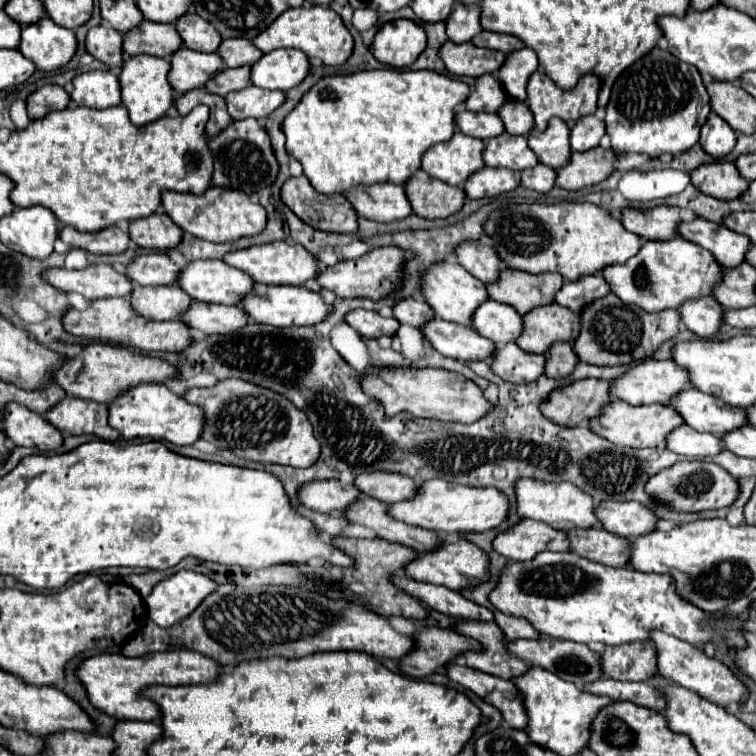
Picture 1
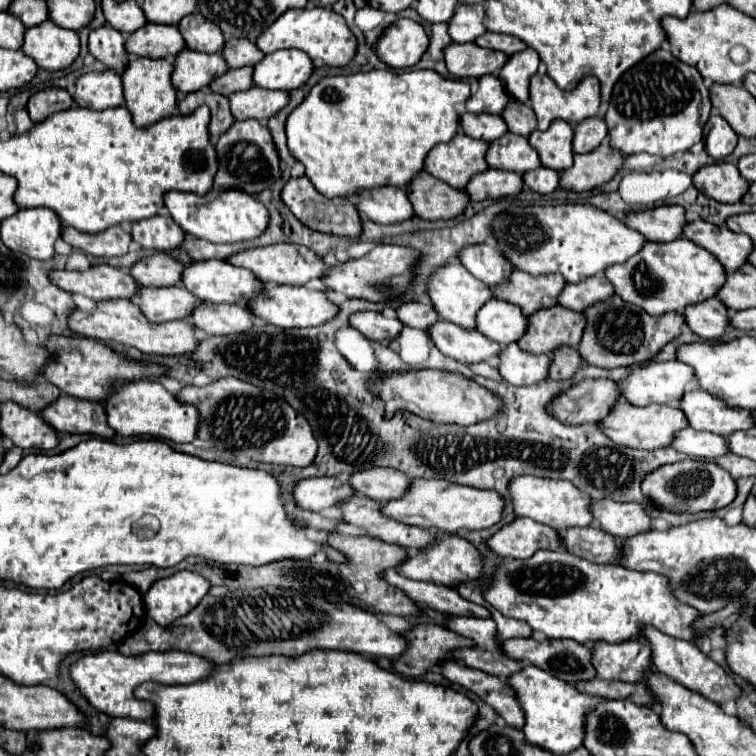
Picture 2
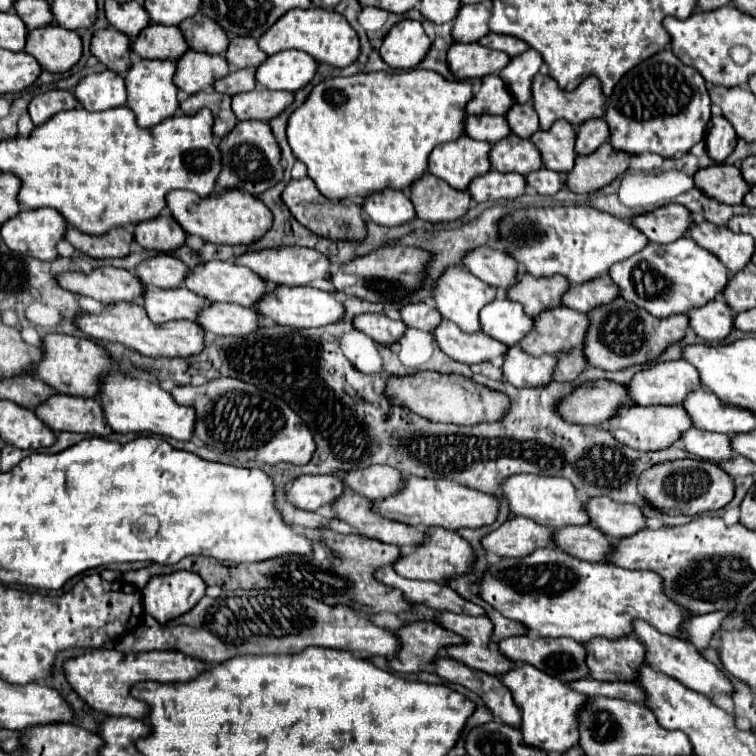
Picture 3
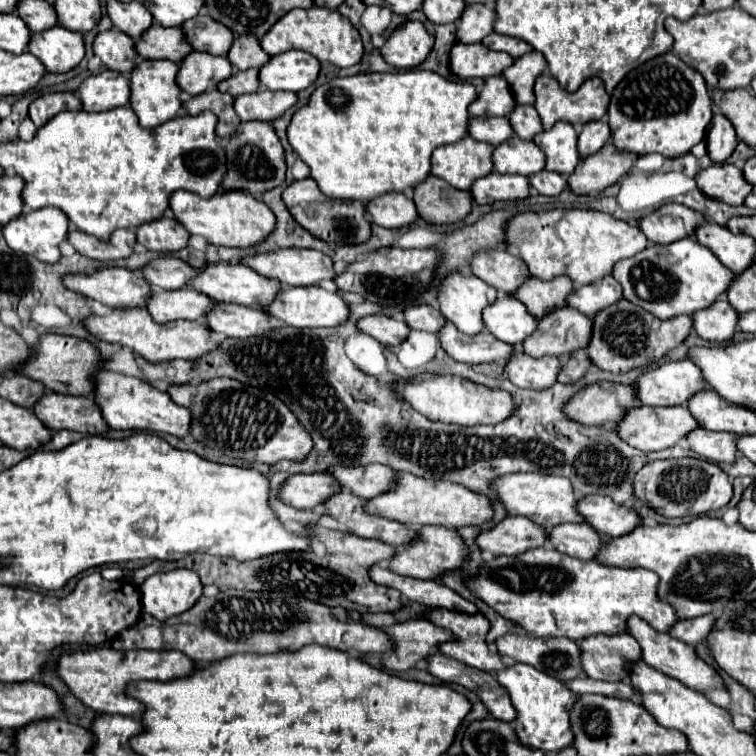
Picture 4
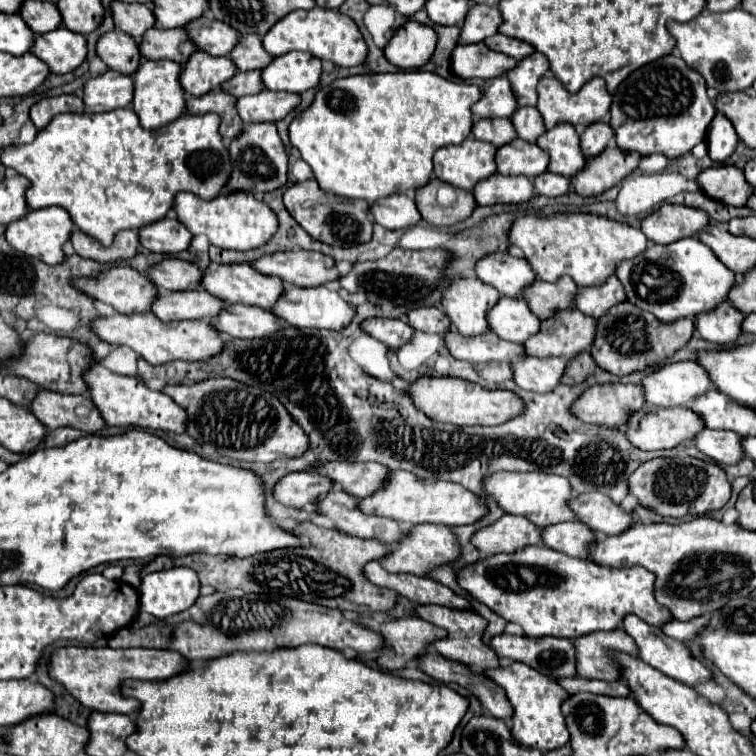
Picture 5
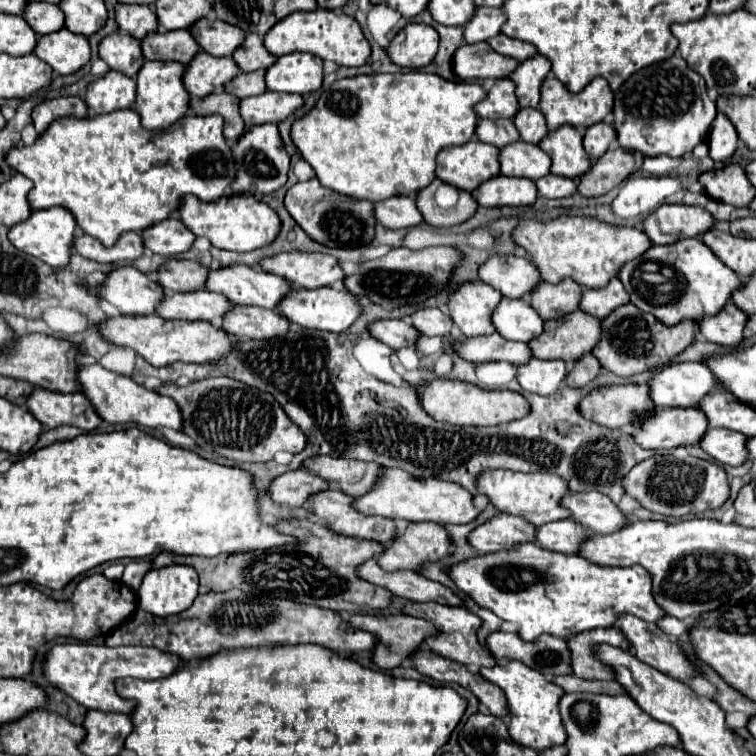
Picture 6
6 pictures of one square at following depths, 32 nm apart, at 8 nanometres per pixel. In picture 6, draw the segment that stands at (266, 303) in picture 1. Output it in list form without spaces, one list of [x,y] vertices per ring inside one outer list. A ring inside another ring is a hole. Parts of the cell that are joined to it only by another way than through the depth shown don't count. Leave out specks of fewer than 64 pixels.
[[[298,288],[290,296],[286,296],[278,304],[280,312],[294,324],[300,324],[304,328],[316,328],[316,330],[328,330],[334,334],[340,334],[348,330],[362,314],[362,304],[356,294],[350,292],[338,292],[332,288],[318,288],[318,290],[306,290]]]

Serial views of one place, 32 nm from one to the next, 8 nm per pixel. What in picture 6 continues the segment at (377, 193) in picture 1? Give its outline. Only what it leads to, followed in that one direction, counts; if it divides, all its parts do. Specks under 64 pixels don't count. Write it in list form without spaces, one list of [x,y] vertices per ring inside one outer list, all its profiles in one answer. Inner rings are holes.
[[[388,198],[386,202],[378,202],[374,206],[376,218],[390,230],[414,228],[422,224],[422,214],[416,208],[414,198]]]

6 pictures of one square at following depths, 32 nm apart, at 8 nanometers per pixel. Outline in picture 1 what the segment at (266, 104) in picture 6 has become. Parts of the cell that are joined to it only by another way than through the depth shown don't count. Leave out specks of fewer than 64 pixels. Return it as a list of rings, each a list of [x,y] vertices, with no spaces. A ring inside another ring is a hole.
[[[248,86],[246,90],[234,92],[226,96],[228,112],[232,120],[244,118],[268,118],[274,110],[278,110],[286,102],[286,94],[278,90],[262,90],[256,86]]]

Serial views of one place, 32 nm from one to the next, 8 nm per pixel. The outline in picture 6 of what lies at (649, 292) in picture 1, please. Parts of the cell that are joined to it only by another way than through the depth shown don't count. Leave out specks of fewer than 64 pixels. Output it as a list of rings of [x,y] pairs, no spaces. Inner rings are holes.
[[[700,238],[678,240],[670,246],[654,244],[642,256],[630,260],[618,276],[630,294],[630,302],[654,314],[666,326],[716,316],[732,300],[732,294],[744,286],[734,270],[718,262],[714,252]]]

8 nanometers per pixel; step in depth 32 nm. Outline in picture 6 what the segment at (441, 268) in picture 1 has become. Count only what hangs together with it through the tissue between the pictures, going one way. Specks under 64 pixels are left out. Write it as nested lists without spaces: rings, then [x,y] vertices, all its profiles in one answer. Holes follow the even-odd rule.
[[[484,282],[462,284],[448,300],[450,316],[466,338],[494,334],[492,314],[502,294]]]

